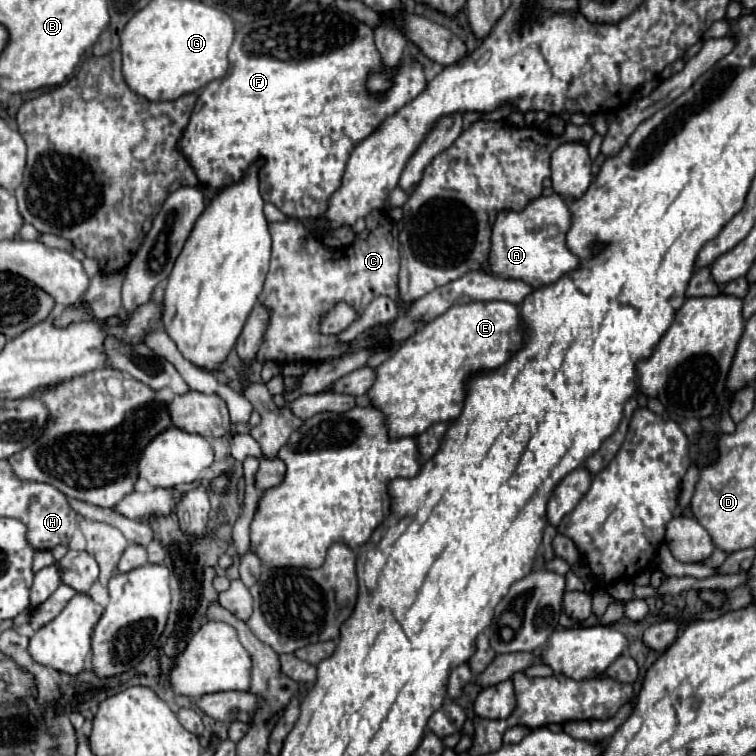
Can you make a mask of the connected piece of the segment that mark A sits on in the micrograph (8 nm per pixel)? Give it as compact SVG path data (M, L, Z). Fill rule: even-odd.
M561 195L539 197L531 201L523 211L515 213L499 213L493 235L491 235L491 253L489 253L489 267L487 271L505 279L521 279L533 287L543 287L555 283L565 273L575 271L581 261L575 253L571 253L565 245L565 235L571 227L573 215L569 203ZM557 225L561 229L559 235L549 237L547 227Z

